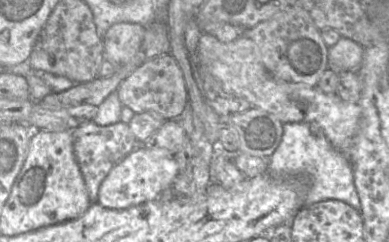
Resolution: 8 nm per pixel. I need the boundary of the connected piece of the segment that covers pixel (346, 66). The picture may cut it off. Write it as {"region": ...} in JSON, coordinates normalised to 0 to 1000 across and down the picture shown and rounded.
{"region":[[[877,149],[874,165],[846,198],[843,281],[866,306],[918,293],[931,260],[936,202],[910,165]]]}

